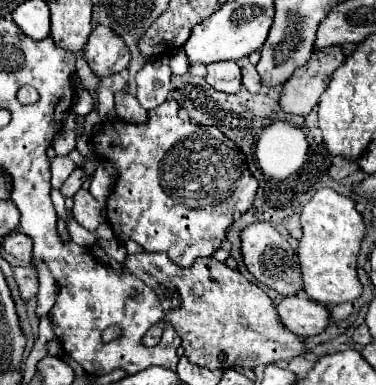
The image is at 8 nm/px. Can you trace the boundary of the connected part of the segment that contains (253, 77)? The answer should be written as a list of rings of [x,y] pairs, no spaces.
[[[242,57],[240,67],[242,67],[242,85],[252,93],[260,93],[260,77],[254,65],[248,61],[248,57]]]

